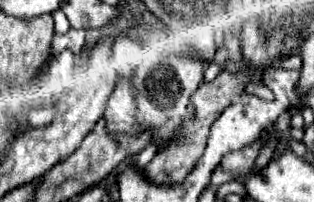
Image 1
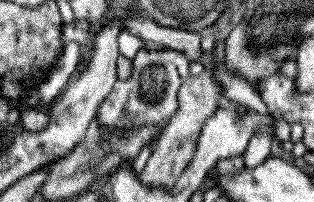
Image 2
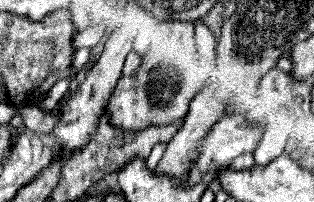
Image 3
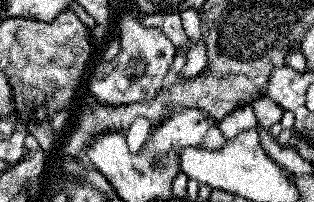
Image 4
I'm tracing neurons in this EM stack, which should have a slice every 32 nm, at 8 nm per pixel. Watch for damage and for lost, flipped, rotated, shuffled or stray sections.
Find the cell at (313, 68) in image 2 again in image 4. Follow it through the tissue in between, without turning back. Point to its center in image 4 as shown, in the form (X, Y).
(313, 46)

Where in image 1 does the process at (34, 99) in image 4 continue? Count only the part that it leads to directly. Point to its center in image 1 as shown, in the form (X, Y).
(15, 49)

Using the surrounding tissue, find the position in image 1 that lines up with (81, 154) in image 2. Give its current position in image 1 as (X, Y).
(87, 151)

